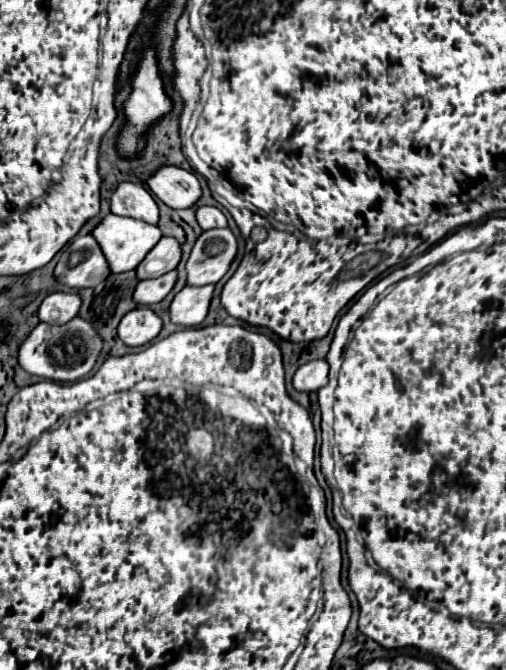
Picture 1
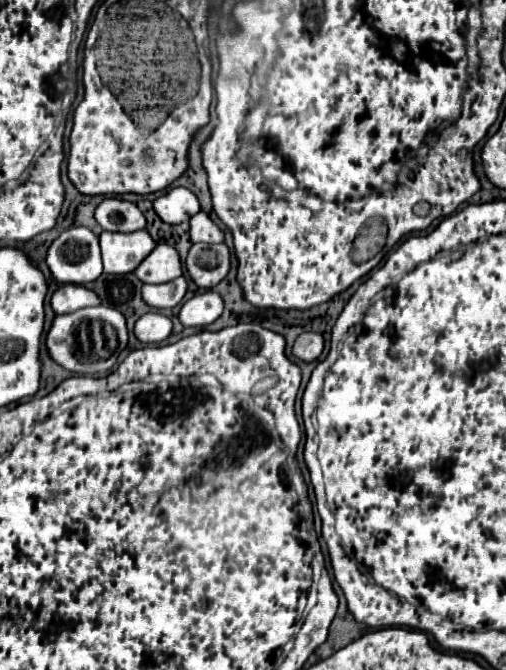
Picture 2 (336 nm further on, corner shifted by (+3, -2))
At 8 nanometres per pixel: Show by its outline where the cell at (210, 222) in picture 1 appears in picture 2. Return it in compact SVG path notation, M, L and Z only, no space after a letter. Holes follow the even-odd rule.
M203 211L191 217L191 241L193 243L223 243L225 235L219 229L219 225Z

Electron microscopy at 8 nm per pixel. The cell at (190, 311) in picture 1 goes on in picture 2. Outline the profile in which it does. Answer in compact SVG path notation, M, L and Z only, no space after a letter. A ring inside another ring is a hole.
M207 291L191 297L187 303L183 303L179 311L179 319L185 327L205 327L217 321L223 313L225 305L219 293Z

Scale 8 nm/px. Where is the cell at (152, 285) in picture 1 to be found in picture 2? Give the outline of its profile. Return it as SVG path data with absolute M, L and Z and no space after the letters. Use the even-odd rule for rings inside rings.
M179 277L165 285L143 285L143 299L155 309L171 309L179 305L185 293L187 293L185 277Z

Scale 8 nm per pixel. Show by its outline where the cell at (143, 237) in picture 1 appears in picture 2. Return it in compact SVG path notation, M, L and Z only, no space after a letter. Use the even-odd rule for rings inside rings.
M141 229L133 233L101 233L101 253L105 273L125 275L133 273L135 267L155 249L153 237Z

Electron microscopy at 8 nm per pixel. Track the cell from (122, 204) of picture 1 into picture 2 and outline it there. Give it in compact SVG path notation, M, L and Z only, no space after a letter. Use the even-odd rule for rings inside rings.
M119 197L103 199L95 211L95 219L105 231L129 233L129 231L145 229L145 217L139 211L139 207Z

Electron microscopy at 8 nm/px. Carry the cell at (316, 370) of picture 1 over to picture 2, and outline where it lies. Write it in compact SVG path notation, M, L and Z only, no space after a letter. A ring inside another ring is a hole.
M307 331L307 333L301 333L293 345L293 355L303 359L303 361L315 361L323 351L323 337L321 333L313 333L313 331Z

